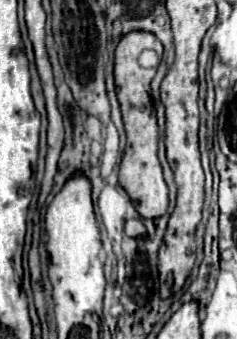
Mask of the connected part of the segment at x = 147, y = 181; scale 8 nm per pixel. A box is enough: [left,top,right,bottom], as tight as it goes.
[114,32,168,218]

